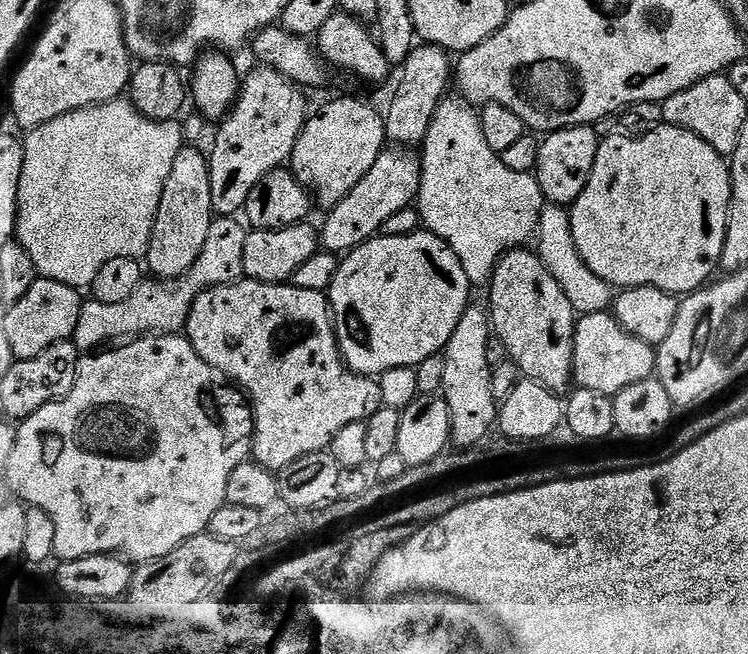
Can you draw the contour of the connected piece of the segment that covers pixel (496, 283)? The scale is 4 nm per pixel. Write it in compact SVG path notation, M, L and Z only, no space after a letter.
M528 248L507 252L495 266L488 283L490 326L525 378L557 394L572 384L576 313L564 290L548 272L535 251Z

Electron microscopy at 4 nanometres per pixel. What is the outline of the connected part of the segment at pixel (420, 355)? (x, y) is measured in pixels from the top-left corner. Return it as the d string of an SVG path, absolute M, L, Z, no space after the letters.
M421 230L405 236L377 234L352 249L337 263L336 273L326 293L336 329L340 357L349 371L378 378L395 368L415 368L426 358L441 355L454 334L454 326L470 307L470 285L458 254L433 232Z

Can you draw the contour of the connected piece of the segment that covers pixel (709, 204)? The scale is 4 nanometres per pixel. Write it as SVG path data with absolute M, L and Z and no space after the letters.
M664 124L645 136L631 136L630 138L604 136L601 139L598 154L594 158L594 170L590 170L590 182L586 182L586 190L582 190L579 198L570 205L574 246L585 266L598 278L602 278L612 285L613 289L623 290L650 286L663 292L670 292L677 298L683 298L695 292L696 289L705 287L713 279L712 271L714 273L717 271L722 258L722 246L726 242L728 211L731 205L732 173L729 161L720 156L718 150L714 150L702 138L698 138L698 134L676 128L672 124Z

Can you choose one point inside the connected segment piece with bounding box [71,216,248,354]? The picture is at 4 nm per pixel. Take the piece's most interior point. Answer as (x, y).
(157, 307)

